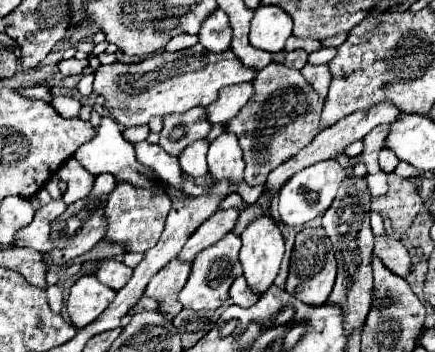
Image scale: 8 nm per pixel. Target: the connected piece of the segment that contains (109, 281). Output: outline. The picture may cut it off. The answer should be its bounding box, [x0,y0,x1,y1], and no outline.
[96,260,132,290]

